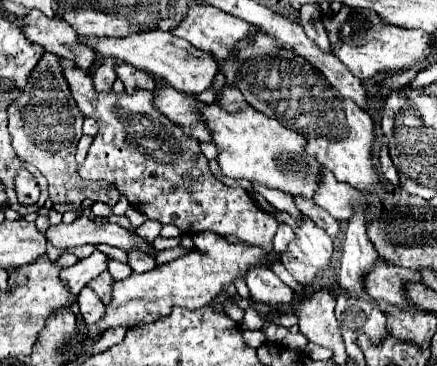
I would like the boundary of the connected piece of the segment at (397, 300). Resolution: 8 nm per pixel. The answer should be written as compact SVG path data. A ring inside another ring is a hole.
M374 263L366 275L366 293L376 301L386 301L396 307L408 307L408 299L404 297L404 281L420 281L420 273L402 267L388 267L384 263Z

